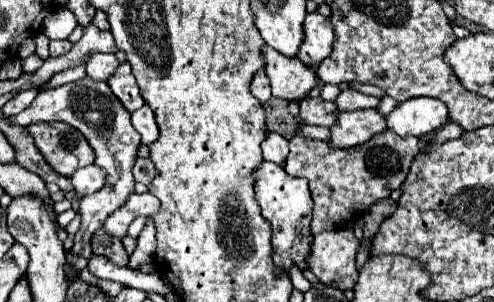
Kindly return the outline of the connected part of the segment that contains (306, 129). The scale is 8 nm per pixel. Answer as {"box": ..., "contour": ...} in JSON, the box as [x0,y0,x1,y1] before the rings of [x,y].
{"box":[297,126,329,140],"contour":[[[299,126],[297,134],[303,134],[307,138],[317,138],[317,140],[327,140],[329,128],[327,126]]]}

